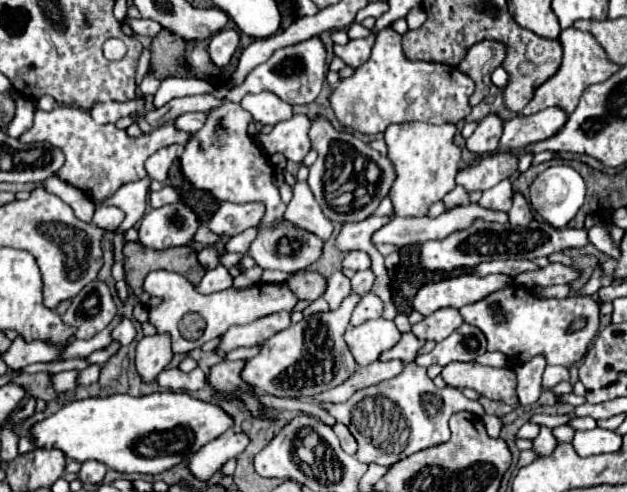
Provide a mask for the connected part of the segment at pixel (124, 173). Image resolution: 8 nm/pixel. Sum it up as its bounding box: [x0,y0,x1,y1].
[20,106,190,202]

